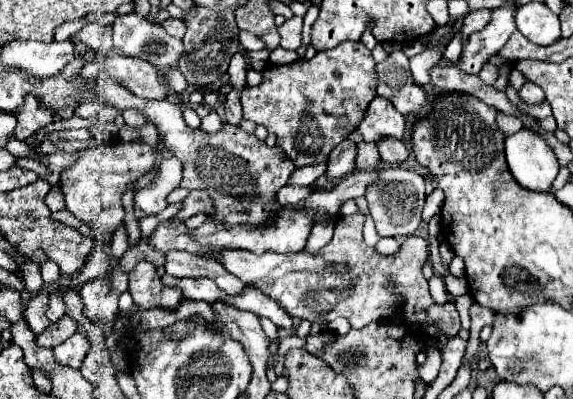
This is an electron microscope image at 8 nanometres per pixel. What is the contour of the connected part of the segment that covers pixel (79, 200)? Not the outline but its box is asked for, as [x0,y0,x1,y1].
[60,139,156,249]

